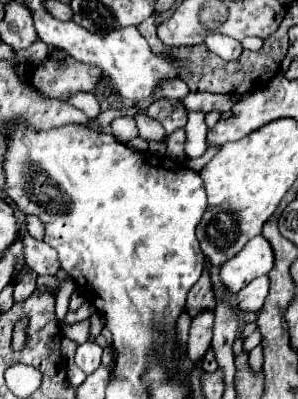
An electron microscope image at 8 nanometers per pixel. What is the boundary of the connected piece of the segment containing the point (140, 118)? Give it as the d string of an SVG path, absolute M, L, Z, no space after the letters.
M143 110L141 112L137 112L135 116L133 116L133 120L135 120L135 124L137 124L137 130L139 130L139 138L143 138L143 140L163 140L165 136L167 136L167 132L161 128L161 124L157 122L157 120L153 120L153 118L149 118Z

